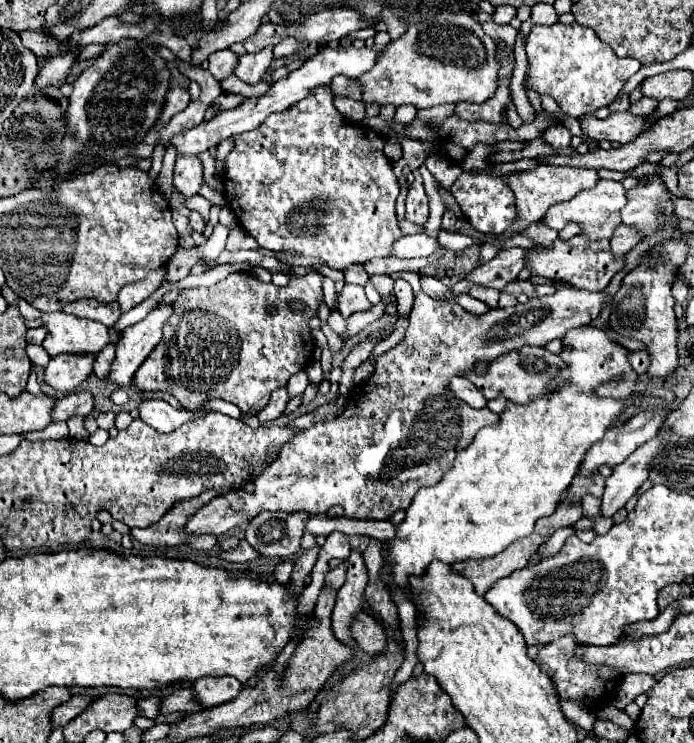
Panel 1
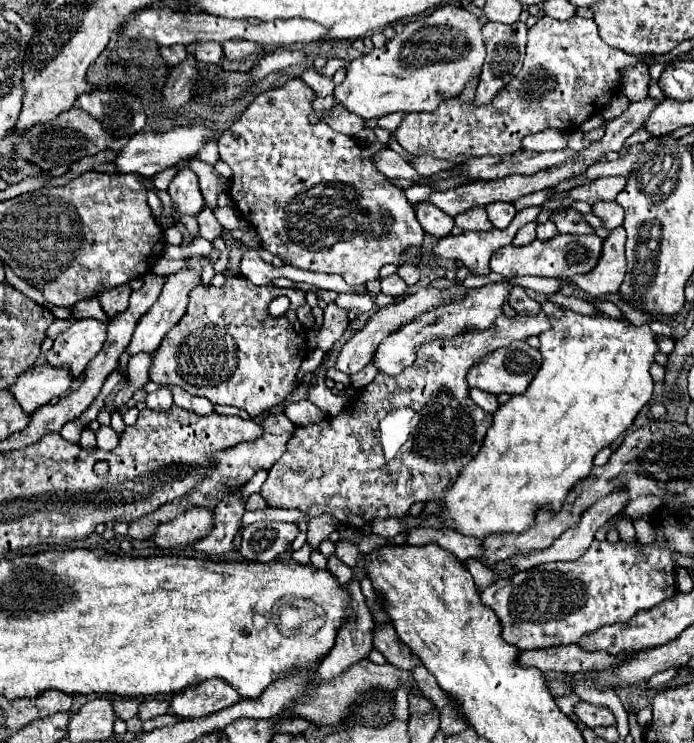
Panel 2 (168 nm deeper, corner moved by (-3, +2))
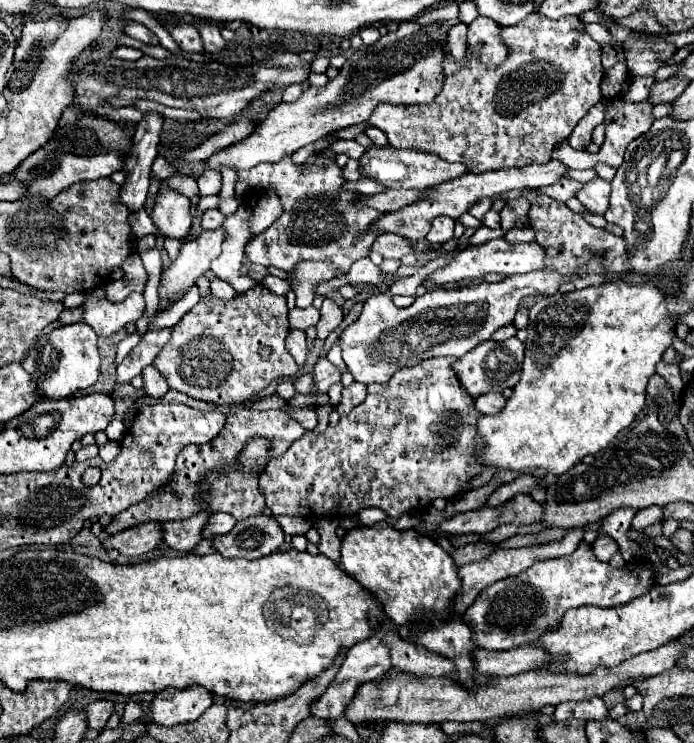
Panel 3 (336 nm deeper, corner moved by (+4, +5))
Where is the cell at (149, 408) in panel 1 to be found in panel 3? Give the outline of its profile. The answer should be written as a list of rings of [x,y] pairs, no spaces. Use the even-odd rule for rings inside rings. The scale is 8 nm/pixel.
[[[154,366],[144,368],[142,372],[142,380],[144,380],[144,390],[148,396],[164,396],[168,392],[168,384],[166,380],[160,376],[160,372]]]

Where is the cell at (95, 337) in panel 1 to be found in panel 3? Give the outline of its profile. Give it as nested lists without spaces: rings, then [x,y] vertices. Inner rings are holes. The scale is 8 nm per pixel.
[[[86,322],[60,326],[48,336],[40,336],[22,362],[24,370],[40,386],[40,398],[62,400],[78,390],[86,390],[88,386],[92,386],[100,374],[100,354],[96,342],[98,336]]]

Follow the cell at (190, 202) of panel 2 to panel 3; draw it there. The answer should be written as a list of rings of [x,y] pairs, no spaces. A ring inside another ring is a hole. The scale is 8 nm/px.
[[[162,188],[150,218],[164,238],[184,238],[190,230],[190,200],[170,188]]]

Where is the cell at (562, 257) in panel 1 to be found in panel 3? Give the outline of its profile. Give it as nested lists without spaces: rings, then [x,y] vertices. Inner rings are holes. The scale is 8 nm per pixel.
[[[498,238],[498,240],[490,240],[490,242],[484,242],[480,246],[470,246],[470,248],[464,248],[462,252],[458,252],[456,256],[452,256],[450,264],[446,264],[444,268],[432,272],[428,276],[428,280],[434,284],[434,286],[446,286],[446,284],[452,284],[452,282],[458,282],[458,280],[482,280],[484,274],[488,272],[496,272],[496,274],[526,274],[526,272],[532,272],[532,270],[540,270],[544,268],[544,248],[540,248],[536,242],[528,242],[528,244],[508,244],[504,238]]]

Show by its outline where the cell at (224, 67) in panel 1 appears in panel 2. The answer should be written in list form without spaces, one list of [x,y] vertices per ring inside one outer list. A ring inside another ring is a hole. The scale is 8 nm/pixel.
[[[195,43],[189,47],[189,51],[195,53],[195,57],[203,63],[215,63],[215,65],[221,65],[223,61],[223,49],[219,43]]]

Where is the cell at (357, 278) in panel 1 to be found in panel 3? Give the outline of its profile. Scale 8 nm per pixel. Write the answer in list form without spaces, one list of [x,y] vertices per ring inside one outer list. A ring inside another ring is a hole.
[[[592,258],[588,266],[584,266],[580,272],[574,274],[560,274],[542,268],[520,276],[508,276],[504,282],[498,284],[482,282],[458,290],[436,288],[426,292],[424,296],[418,296],[416,302],[408,308],[396,308],[388,292],[370,296],[364,302],[360,318],[352,322],[348,328],[344,328],[338,336],[342,358],[354,380],[362,384],[372,384],[372,382],[386,384],[396,370],[414,366],[420,360],[436,356],[462,358],[480,342],[490,340],[490,336],[498,328],[512,324],[518,304],[524,296],[536,296],[536,294],[552,296],[558,292],[558,286],[562,282],[574,282],[576,278],[594,276],[604,280],[606,272],[600,266],[600,262],[602,262],[600,258],[598,260]]]

